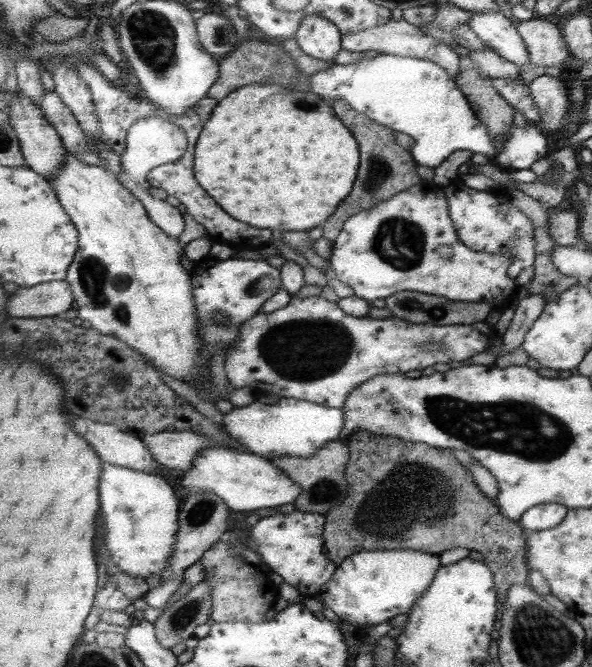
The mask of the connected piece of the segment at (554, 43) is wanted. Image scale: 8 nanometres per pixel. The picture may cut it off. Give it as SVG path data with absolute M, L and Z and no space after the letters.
M534 16L522 21L518 24L518 30L527 42L535 65L558 66L568 58L568 48L560 30L545 17Z

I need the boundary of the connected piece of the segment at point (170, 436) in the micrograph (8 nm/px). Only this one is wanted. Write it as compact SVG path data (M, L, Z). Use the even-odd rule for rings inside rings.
M162 431L141 436L154 458L160 462L164 472L168 470L187 471L194 467L196 457L206 448L214 445L209 439L196 432Z

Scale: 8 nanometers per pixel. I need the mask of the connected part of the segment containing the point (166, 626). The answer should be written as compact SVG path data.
M208 580L198 584L187 595L182 597L179 601L171 604L165 609L165 613L160 615L159 619L155 622L157 628L157 635L160 642L166 645L166 648L175 650L175 646L180 643L190 640L194 637L199 626L208 624L210 618L213 618L214 612L214 593Z

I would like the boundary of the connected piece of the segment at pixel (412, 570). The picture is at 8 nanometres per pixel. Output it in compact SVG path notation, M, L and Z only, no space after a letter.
M418 550L354 554L339 566L335 577L320 592L320 597L324 606L331 608L343 621L370 628L389 622L398 614L410 614L416 601L432 587L440 567L442 562L438 556Z

